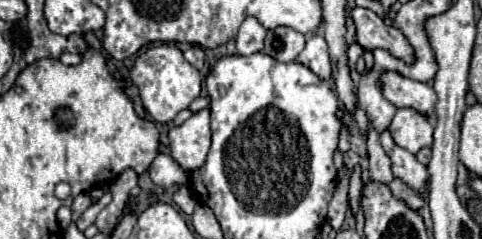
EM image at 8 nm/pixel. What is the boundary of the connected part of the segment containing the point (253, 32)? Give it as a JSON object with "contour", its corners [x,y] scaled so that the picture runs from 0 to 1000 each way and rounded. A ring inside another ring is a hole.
{"contour":[[[515,71],[498,105],[498,130],[490,146],[490,222],[494,230],[523,230],[523,222],[544,213],[548,146],[552,146],[552,121],[535,96],[535,79]]]}

